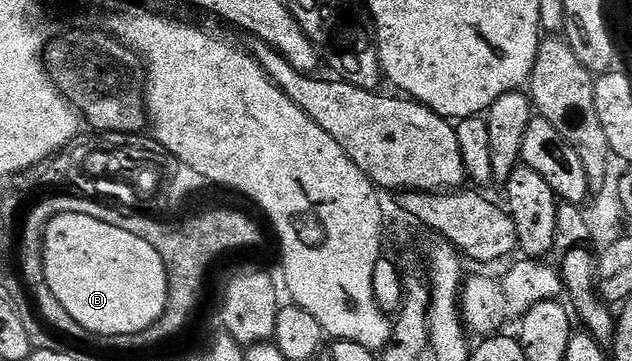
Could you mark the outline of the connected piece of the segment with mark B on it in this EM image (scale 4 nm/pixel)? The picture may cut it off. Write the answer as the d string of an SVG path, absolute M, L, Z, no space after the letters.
M64 212L55 216L44 228L42 237L44 253L44 273L50 290L54 290L54 298L66 306L66 314L84 328L85 333L93 332L96 336L133 336L153 328L168 309L168 275L166 266L150 246L150 242L142 242L138 234L130 234L130 230L118 230L118 226L110 226L110 222L98 222L98 218L90 218L86 214L70 214Z

